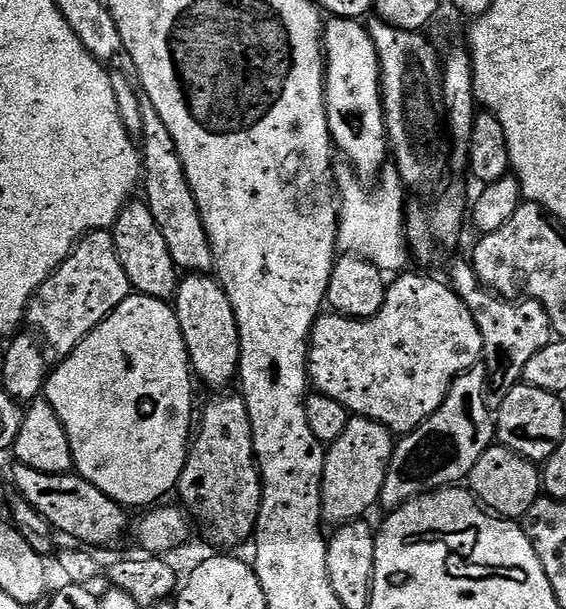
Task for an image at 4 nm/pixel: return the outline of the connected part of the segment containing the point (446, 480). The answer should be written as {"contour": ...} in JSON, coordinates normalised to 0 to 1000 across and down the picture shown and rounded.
{"contour":[[[845,598],[811,616],[793,635],[793,649],[783,657],[783,663],[761,685],[747,696],[740,696],[728,709],[714,714],[696,731],[694,747],[687,757],[687,773],[680,783],[680,793],[673,803],[675,833],[682,831],[682,839],[693,841],[716,824],[724,824],[739,811],[799,800],[813,788],[827,787],[832,768],[853,749],[853,742],[862,739],[875,726],[875,680],[857,662],[860,649],[860,616],[855,599]]]}

